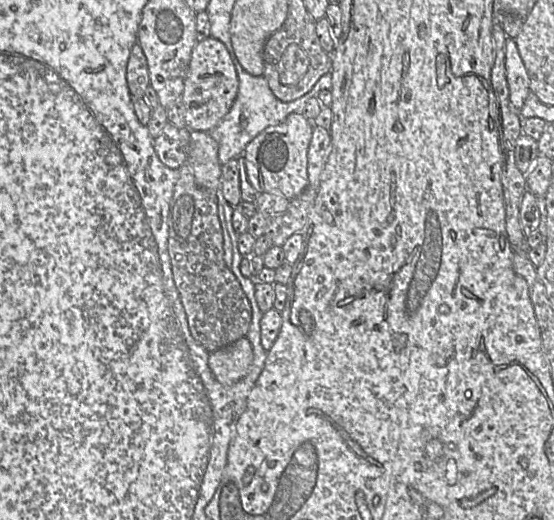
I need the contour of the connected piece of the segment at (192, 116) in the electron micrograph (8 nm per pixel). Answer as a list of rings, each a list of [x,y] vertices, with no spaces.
[[[212,36],[197,41],[181,95],[186,127],[191,131],[210,132],[230,111],[238,89],[237,71],[225,44]]]

